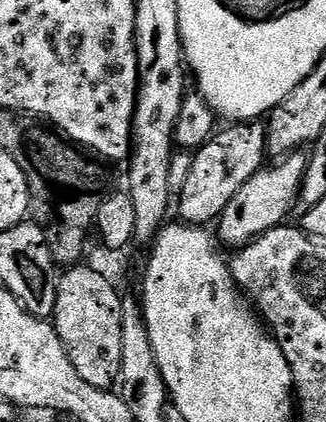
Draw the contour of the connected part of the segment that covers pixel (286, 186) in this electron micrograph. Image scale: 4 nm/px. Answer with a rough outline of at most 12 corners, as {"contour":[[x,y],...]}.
{"contour":[[303,152],[264,165],[217,219],[218,241],[242,248],[292,217]]}

